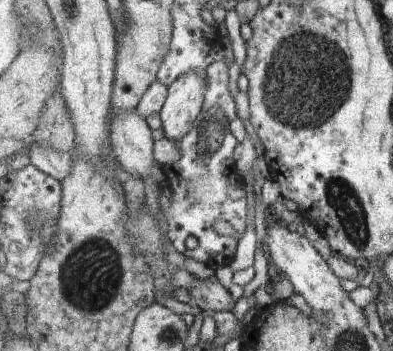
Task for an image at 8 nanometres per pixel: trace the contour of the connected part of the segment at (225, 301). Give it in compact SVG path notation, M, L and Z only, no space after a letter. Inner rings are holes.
M194 276L192 280L193 287L187 288L191 294L192 301L201 309L212 312L233 311L235 301L231 293L221 283L209 279L198 281Z

